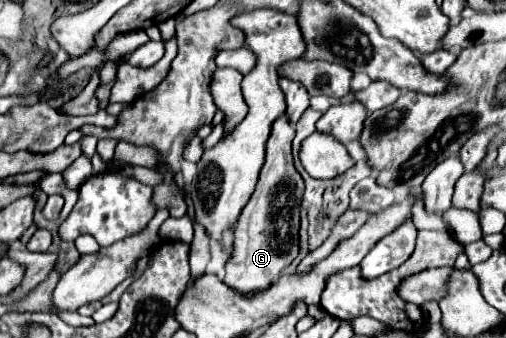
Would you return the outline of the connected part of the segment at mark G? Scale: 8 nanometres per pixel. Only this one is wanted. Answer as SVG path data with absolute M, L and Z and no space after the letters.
M287 114L279 116L271 126L271 136L267 140L265 164L261 168L259 182L249 202L241 210L235 224L235 240L233 254L225 264L223 282L239 292L253 292L267 288L273 280L277 280L279 272L293 262L299 250L299 204L303 192L303 178L293 166L291 158L291 140L295 136L295 128Z

